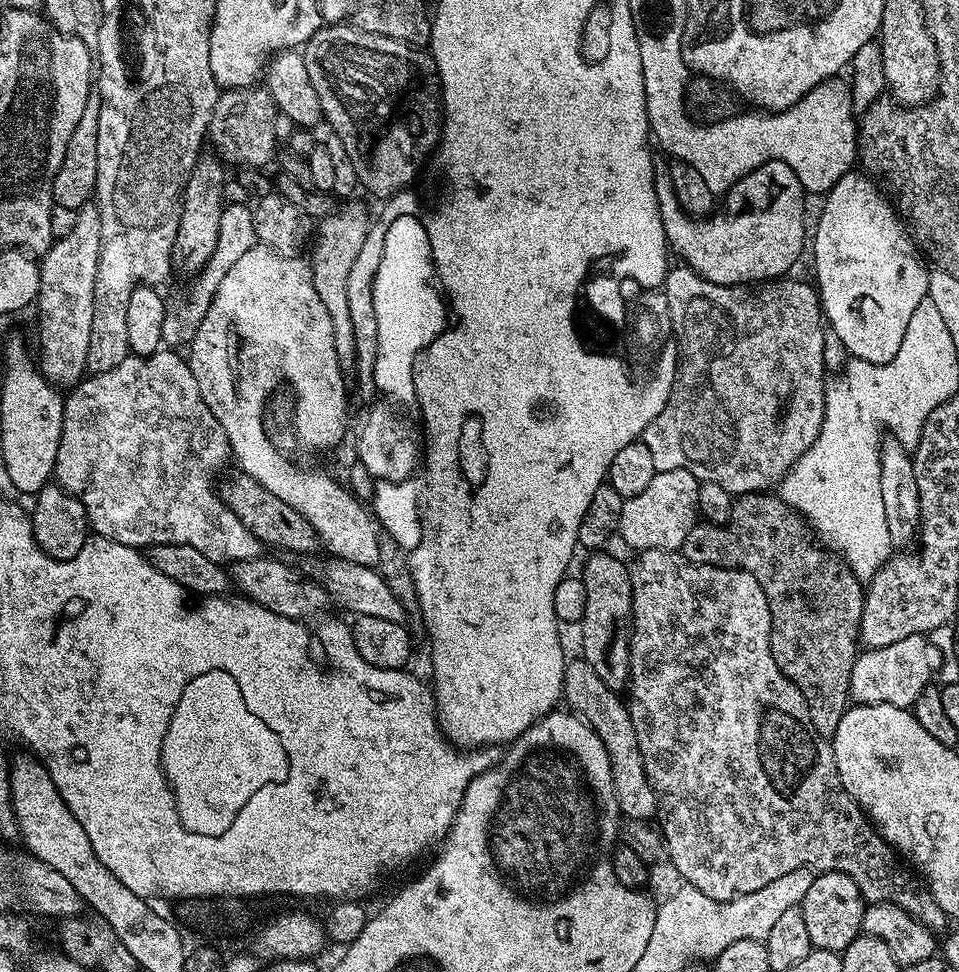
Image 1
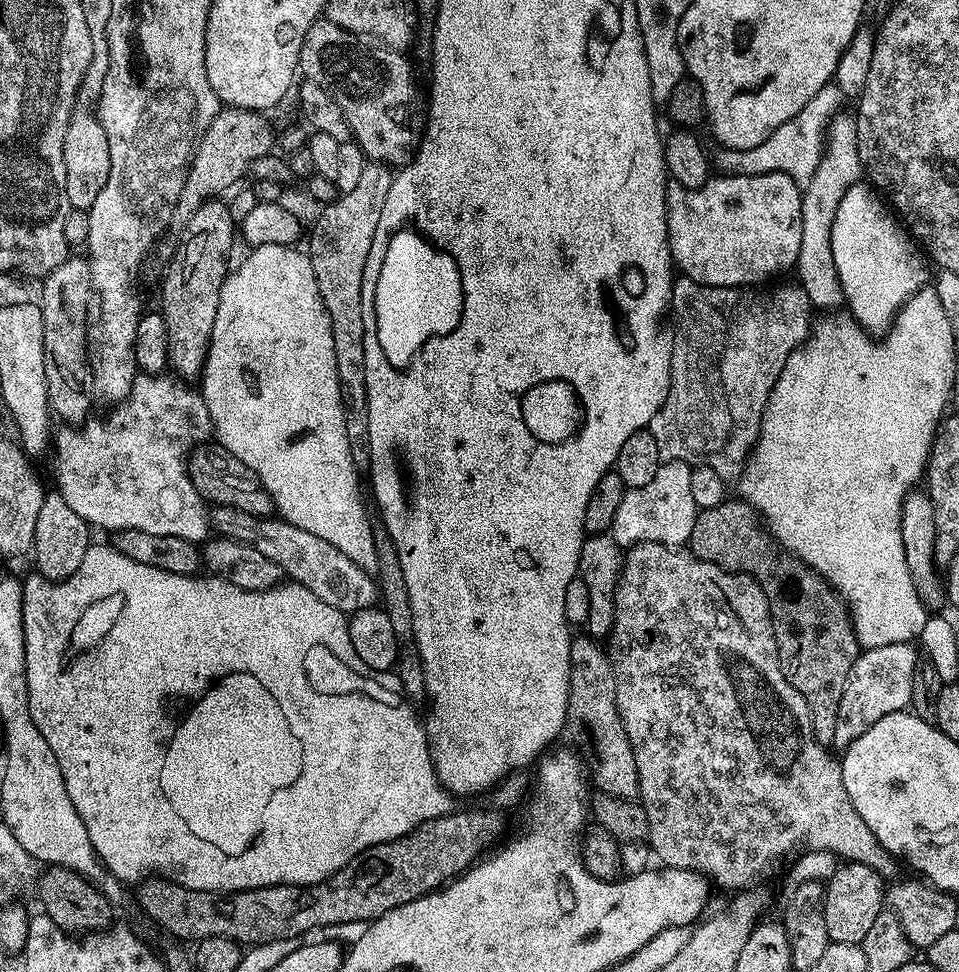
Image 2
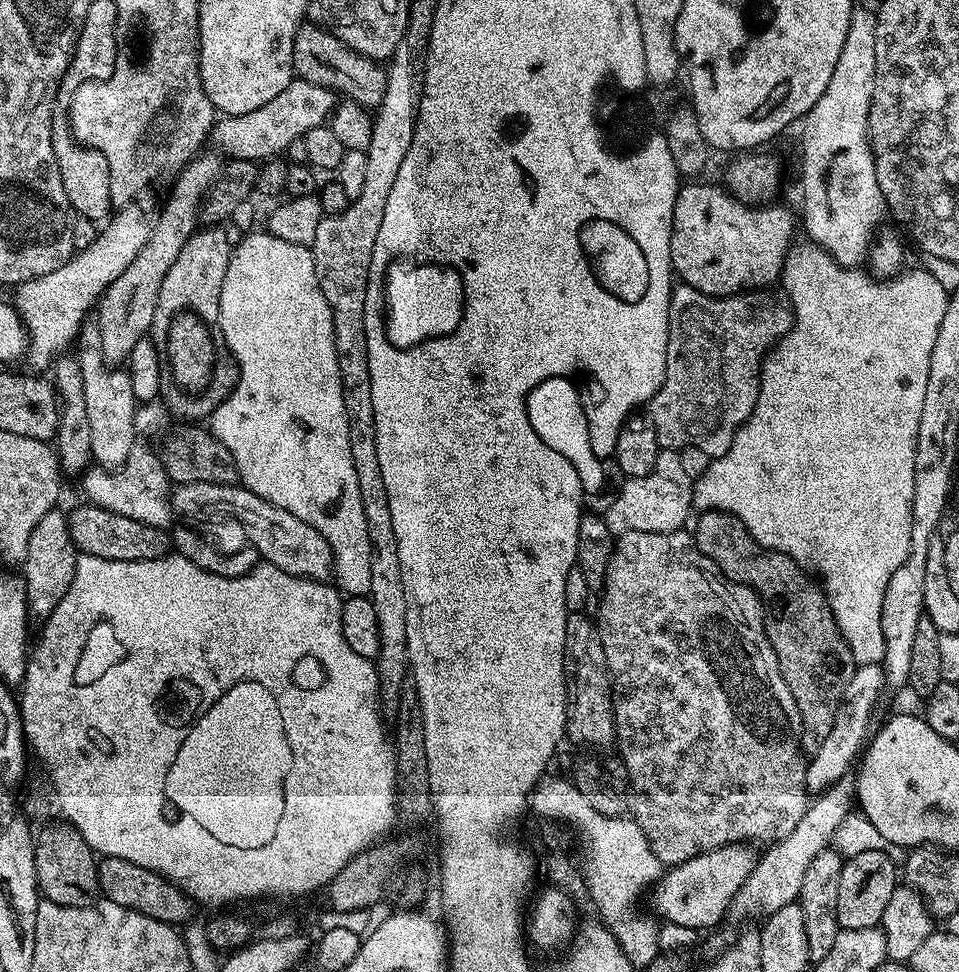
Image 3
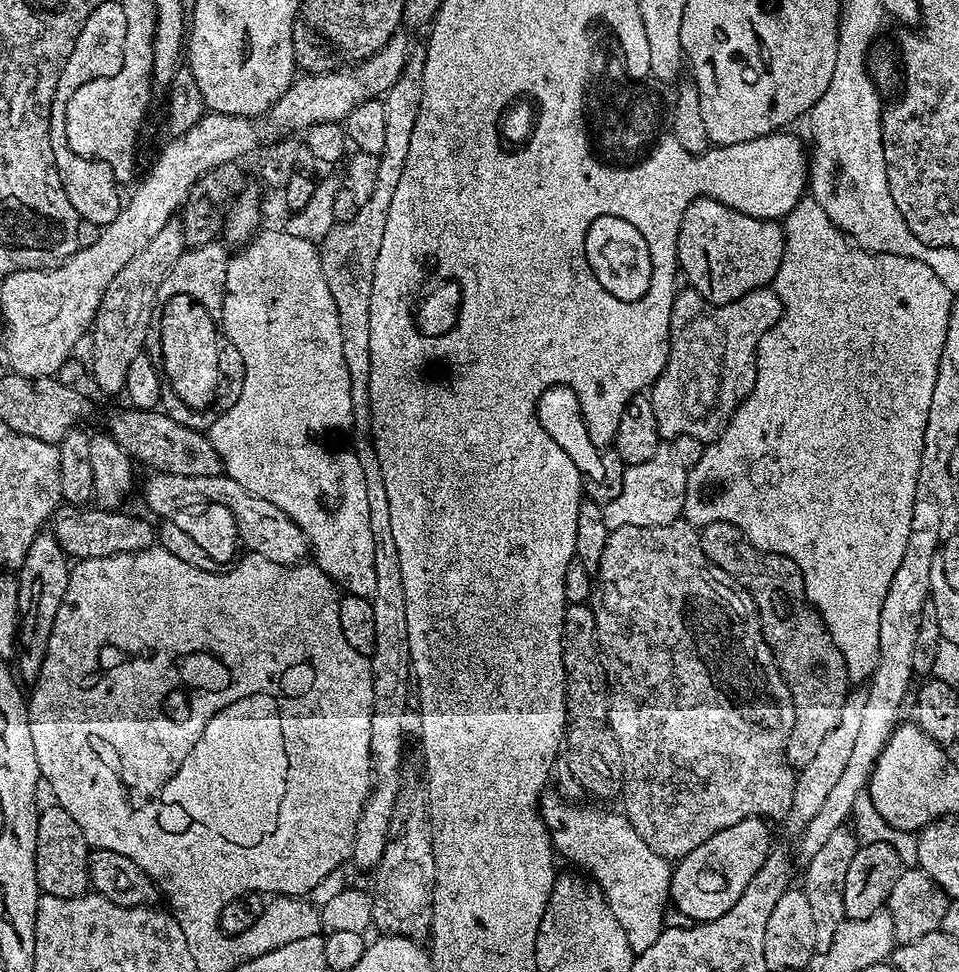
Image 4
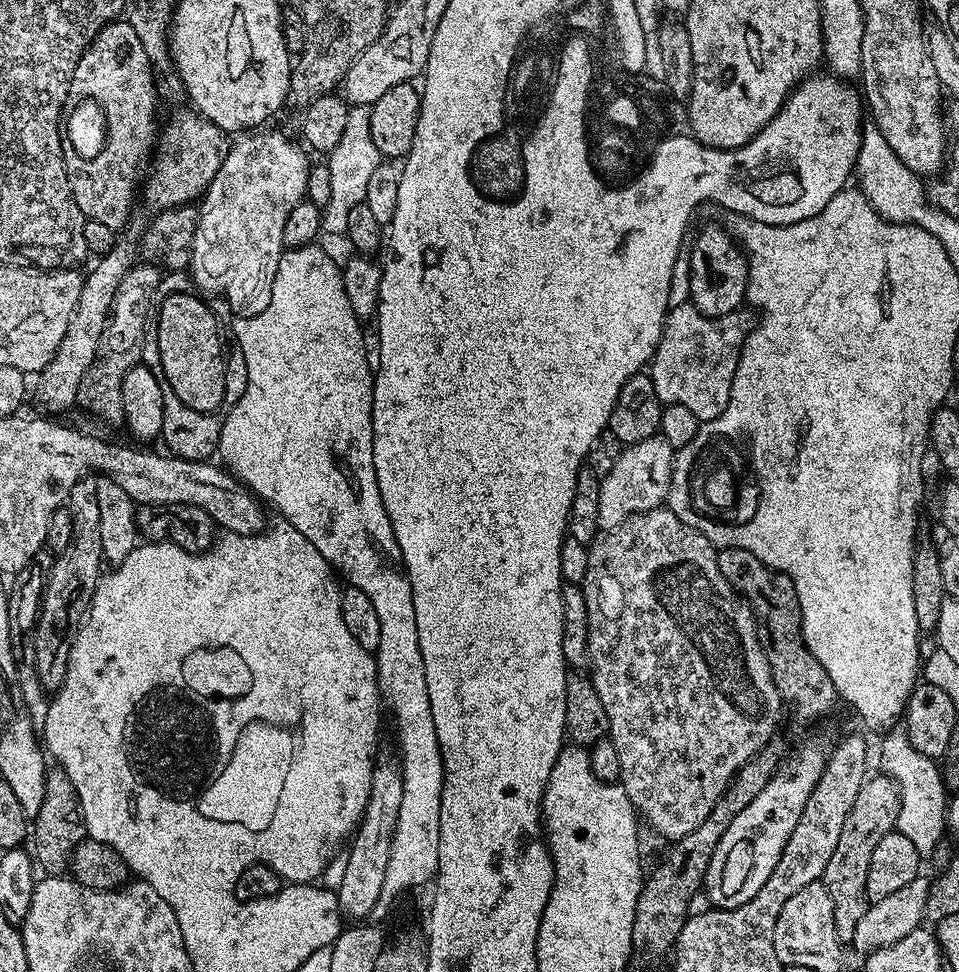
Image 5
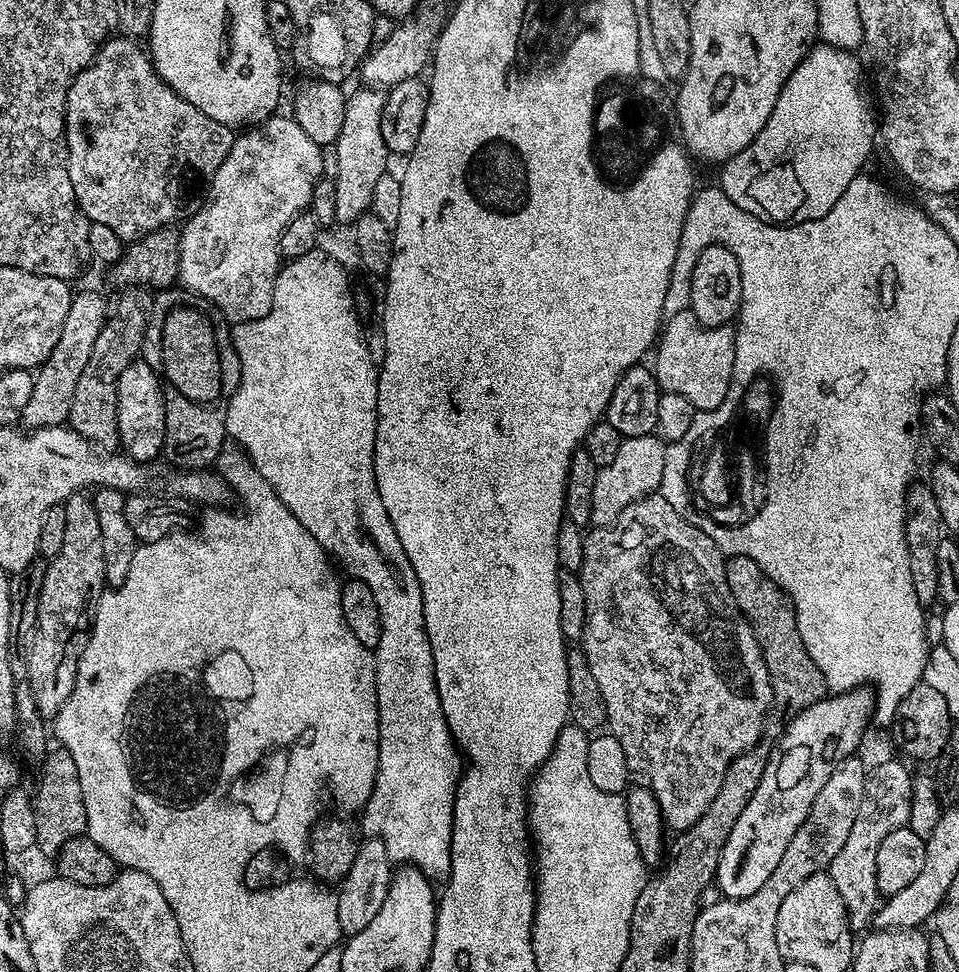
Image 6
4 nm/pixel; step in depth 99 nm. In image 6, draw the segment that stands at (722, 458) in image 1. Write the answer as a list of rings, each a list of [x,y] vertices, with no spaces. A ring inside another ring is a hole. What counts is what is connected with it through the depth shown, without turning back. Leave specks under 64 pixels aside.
[[[678,310],[667,321],[655,352],[654,375],[661,389],[677,392],[698,408],[722,402],[736,357],[736,341],[731,327],[706,329],[692,317],[691,311]]]

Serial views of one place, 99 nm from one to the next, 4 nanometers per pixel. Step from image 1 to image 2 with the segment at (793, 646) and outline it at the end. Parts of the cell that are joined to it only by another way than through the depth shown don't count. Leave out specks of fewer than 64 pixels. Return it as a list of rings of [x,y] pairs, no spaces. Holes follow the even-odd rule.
[[[725,498],[720,505],[699,509],[687,547],[699,560],[725,568],[728,572],[743,572],[746,576],[754,577],[758,586],[762,586],[762,594],[766,594],[770,610],[782,674],[790,686],[794,686],[794,690],[806,698],[806,706],[812,715],[812,737],[819,744],[831,746],[834,742],[834,726],[838,726],[838,702],[842,702],[846,678],[850,678],[850,670],[862,651],[856,641],[852,615],[848,613],[843,598],[813,568],[807,568],[798,557],[786,551],[773,536],[769,536],[756,511],[739,498]]]

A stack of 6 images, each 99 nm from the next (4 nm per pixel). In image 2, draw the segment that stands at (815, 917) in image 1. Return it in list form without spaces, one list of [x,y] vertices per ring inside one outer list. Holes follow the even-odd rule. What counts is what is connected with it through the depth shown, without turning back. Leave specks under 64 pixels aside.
[[[844,862],[837,867],[835,874],[826,882],[824,890],[824,918],[829,941],[863,945],[874,918],[886,908],[886,880],[870,866],[855,862]]]

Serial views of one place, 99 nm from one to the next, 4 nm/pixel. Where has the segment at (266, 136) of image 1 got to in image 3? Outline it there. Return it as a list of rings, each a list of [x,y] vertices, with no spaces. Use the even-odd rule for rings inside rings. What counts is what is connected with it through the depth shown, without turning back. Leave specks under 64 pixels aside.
[[[209,151],[191,159],[175,177],[171,185],[172,193],[169,194],[156,225],[154,222],[149,227],[146,244],[130,262],[130,266],[126,266],[126,270],[122,270],[118,278],[114,278],[114,282],[98,302],[100,348],[105,360],[109,362],[127,361],[130,350],[134,350],[136,343],[149,335],[154,310],[158,306],[158,290],[162,290],[162,278],[170,274],[170,266],[174,266],[174,262],[182,254],[182,246],[186,246],[193,232],[197,231],[198,217],[205,197],[221,177],[222,160],[220,162],[220,156],[215,151]]]

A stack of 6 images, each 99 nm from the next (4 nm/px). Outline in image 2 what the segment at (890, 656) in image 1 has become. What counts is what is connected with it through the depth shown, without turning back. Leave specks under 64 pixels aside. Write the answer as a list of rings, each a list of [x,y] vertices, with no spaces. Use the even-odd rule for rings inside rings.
[[[911,643],[891,644],[861,651],[850,670],[850,678],[846,678],[842,702],[838,702],[838,726],[834,726],[834,742],[831,745],[833,749],[847,748],[854,737],[874,726],[880,715],[902,712],[911,705],[914,670],[918,663],[917,649],[912,647]]]

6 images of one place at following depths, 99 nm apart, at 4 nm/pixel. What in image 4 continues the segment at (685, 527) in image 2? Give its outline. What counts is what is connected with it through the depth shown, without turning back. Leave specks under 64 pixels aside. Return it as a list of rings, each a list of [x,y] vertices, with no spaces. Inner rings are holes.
[[[661,450],[641,464],[629,464],[624,469],[622,494],[614,502],[603,505],[609,529],[622,526],[666,526],[681,519],[684,495],[688,487],[685,465],[671,451]]]

